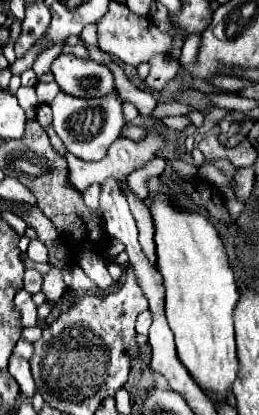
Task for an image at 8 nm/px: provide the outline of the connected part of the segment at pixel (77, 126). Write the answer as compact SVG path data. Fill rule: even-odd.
M59 92L55 96L55 100L49 104L51 110L53 110L53 128L57 132L57 136L63 140L65 148L75 154L77 158L81 160L103 160L107 156L107 150L109 146L119 140L123 136L123 128L125 128L125 118L123 118L123 100L119 98L117 92L111 92L109 94L109 100L105 98L75 98L71 94L65 94L65 92Z

